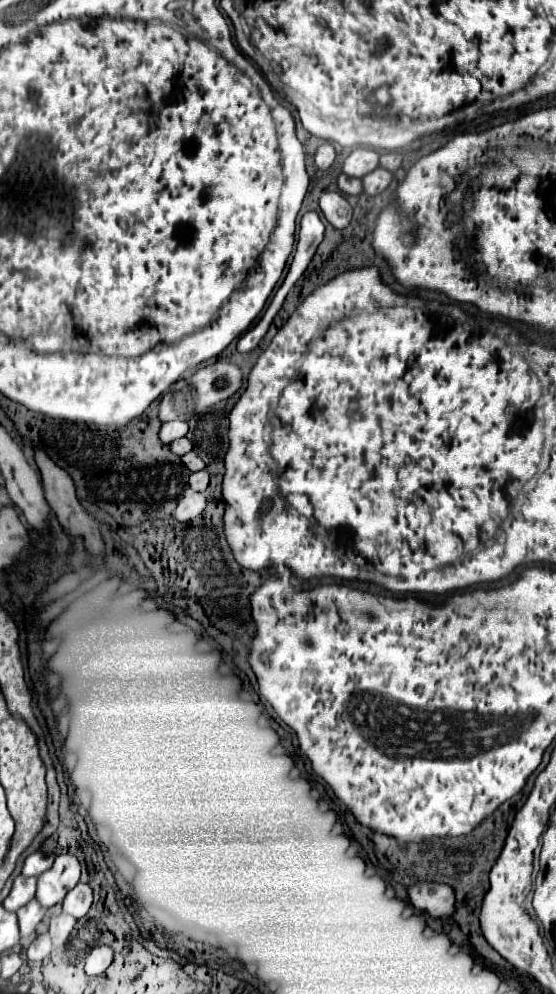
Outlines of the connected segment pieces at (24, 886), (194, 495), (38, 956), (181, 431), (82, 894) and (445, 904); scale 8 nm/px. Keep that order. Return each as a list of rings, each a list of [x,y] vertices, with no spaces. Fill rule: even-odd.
[[[17,876],[11,888],[11,894],[3,902],[3,908],[9,912],[17,912],[21,906],[25,906],[35,898],[35,886],[37,886],[37,878]]]
[[[187,490],[175,508],[175,518],[179,522],[191,522],[205,510],[205,506],[207,506],[207,496],[203,492]]]
[[[41,934],[41,936],[37,936],[37,938],[31,942],[31,946],[29,946],[29,950],[27,950],[27,958],[39,962],[39,960],[43,960],[49,952],[51,952],[51,938],[49,938],[49,934]]]
[[[171,420],[171,422],[165,422],[161,426],[161,432],[159,432],[159,438],[167,444],[171,444],[173,440],[177,438],[183,438],[185,434],[189,432],[189,424],[185,420]]]
[[[77,884],[63,900],[63,912],[75,918],[83,918],[93,902],[93,890],[89,884]]]
[[[415,882],[407,888],[407,894],[411,898],[411,904],[433,916],[445,916],[453,912],[453,904],[455,904],[455,894],[453,888],[447,884],[439,884],[439,882]]]

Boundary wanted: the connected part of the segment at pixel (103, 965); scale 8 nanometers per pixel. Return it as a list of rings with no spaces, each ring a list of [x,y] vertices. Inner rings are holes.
[[[97,946],[89,952],[85,960],[85,974],[87,976],[99,976],[103,974],[113,960],[113,950],[109,946]]]

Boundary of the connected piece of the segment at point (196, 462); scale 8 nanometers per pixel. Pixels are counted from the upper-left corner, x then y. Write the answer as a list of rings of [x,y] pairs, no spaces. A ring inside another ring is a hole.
[[[195,452],[185,454],[181,460],[183,460],[183,464],[185,464],[191,472],[197,472],[197,470],[203,470],[203,468],[205,468],[205,462],[203,462]]]

